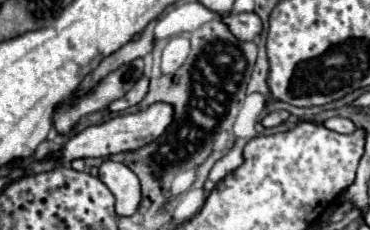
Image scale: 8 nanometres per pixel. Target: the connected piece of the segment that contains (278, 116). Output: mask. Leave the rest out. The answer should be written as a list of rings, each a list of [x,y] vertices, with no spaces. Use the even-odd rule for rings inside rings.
[[[272,111],[272,113],[268,113],[268,115],[262,119],[262,125],[264,125],[264,127],[276,127],[276,125],[284,123],[288,117],[290,117],[288,111]]]

